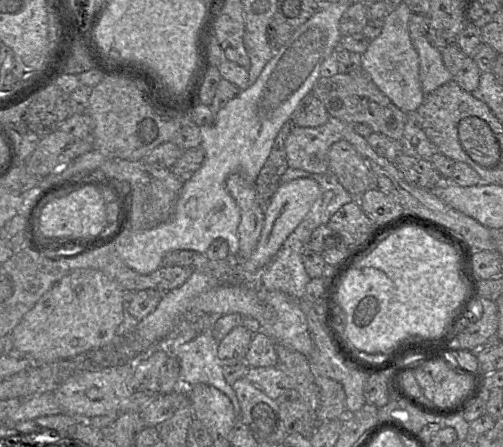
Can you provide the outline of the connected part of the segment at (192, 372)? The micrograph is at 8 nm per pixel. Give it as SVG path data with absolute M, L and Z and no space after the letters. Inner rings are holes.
M210 326L210 329L205 329L191 341L180 346L175 346L175 348L171 350L171 353L176 356L180 364L181 387L193 387L201 383L214 386L230 399L235 414L239 418L241 416L241 407L234 389L224 377L224 366L218 358L218 346L219 342L211 334Z

